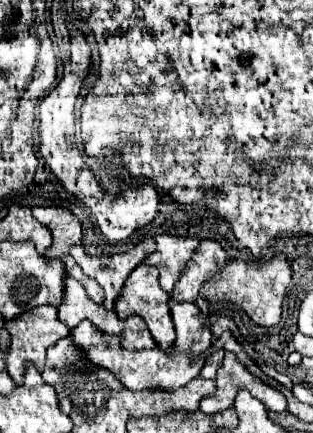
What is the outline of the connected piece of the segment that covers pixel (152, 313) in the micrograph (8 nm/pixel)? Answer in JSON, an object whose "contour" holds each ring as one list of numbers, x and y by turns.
{"contour":[[139,263,127,277,119,297,115,299,115,313,119,317,127,317,131,313,137,313,139,317,143,317,143,321,147,323,151,337,155,339,155,343,161,349,169,349,175,341,175,327,173,327,173,319,171,319,171,311,169,311,169,293,165,293,159,285,159,273,155,267,147,265,147,263]]}

